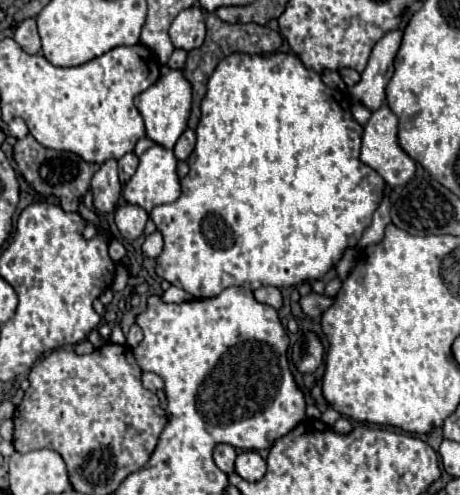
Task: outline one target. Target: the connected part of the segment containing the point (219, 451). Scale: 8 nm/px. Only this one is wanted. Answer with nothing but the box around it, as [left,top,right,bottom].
[214,443,236,475]

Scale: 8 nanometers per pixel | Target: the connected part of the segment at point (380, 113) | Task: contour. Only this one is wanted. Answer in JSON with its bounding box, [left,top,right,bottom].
[360,105,416,185]

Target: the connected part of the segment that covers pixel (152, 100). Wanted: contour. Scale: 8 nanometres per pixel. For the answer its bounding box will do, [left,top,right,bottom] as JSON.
[134,65,192,149]

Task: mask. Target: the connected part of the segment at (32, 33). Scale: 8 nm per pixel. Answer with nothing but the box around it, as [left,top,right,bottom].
[14,17,40,55]

